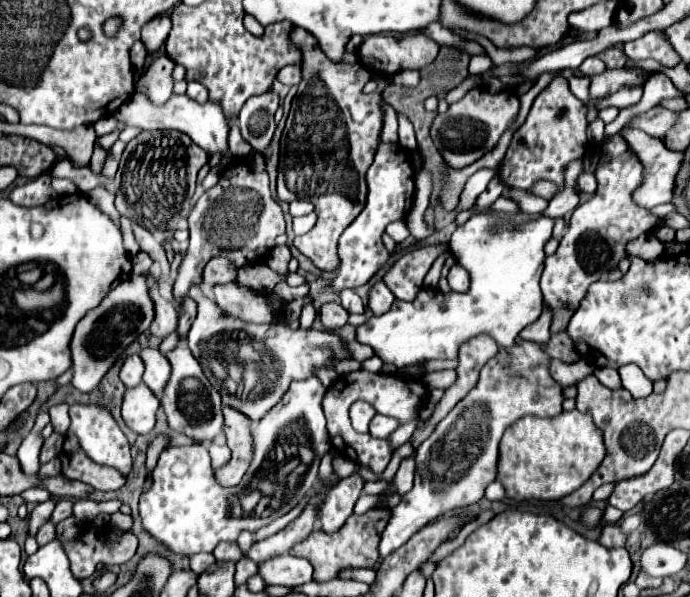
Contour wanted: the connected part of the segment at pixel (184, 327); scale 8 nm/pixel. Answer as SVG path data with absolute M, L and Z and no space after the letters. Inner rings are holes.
M185 299L183 305L181 305L181 317L179 317L179 327L177 327L177 333L179 333L179 339L183 341L187 337L187 331L195 319L195 301L193 299Z

